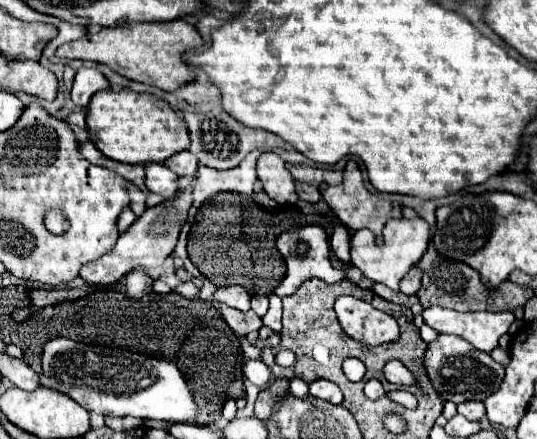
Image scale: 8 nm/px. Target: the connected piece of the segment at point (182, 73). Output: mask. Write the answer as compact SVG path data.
M188 19L162 23L128 23L120 27L102 27L88 31L84 37L58 47L58 57L90 59L108 65L118 75L140 81L162 91L176 91L180 85L194 81L194 73L182 61L182 53L202 45L202 37Z

